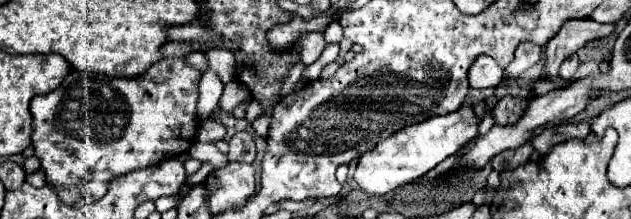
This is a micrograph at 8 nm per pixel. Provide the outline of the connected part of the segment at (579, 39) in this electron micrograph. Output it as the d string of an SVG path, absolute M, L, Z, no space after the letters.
M567 20L561 26L559 34L547 44L547 78L557 78L561 62L567 60L567 56L573 56L587 40L607 38L613 32L615 24L599 24L593 20Z

